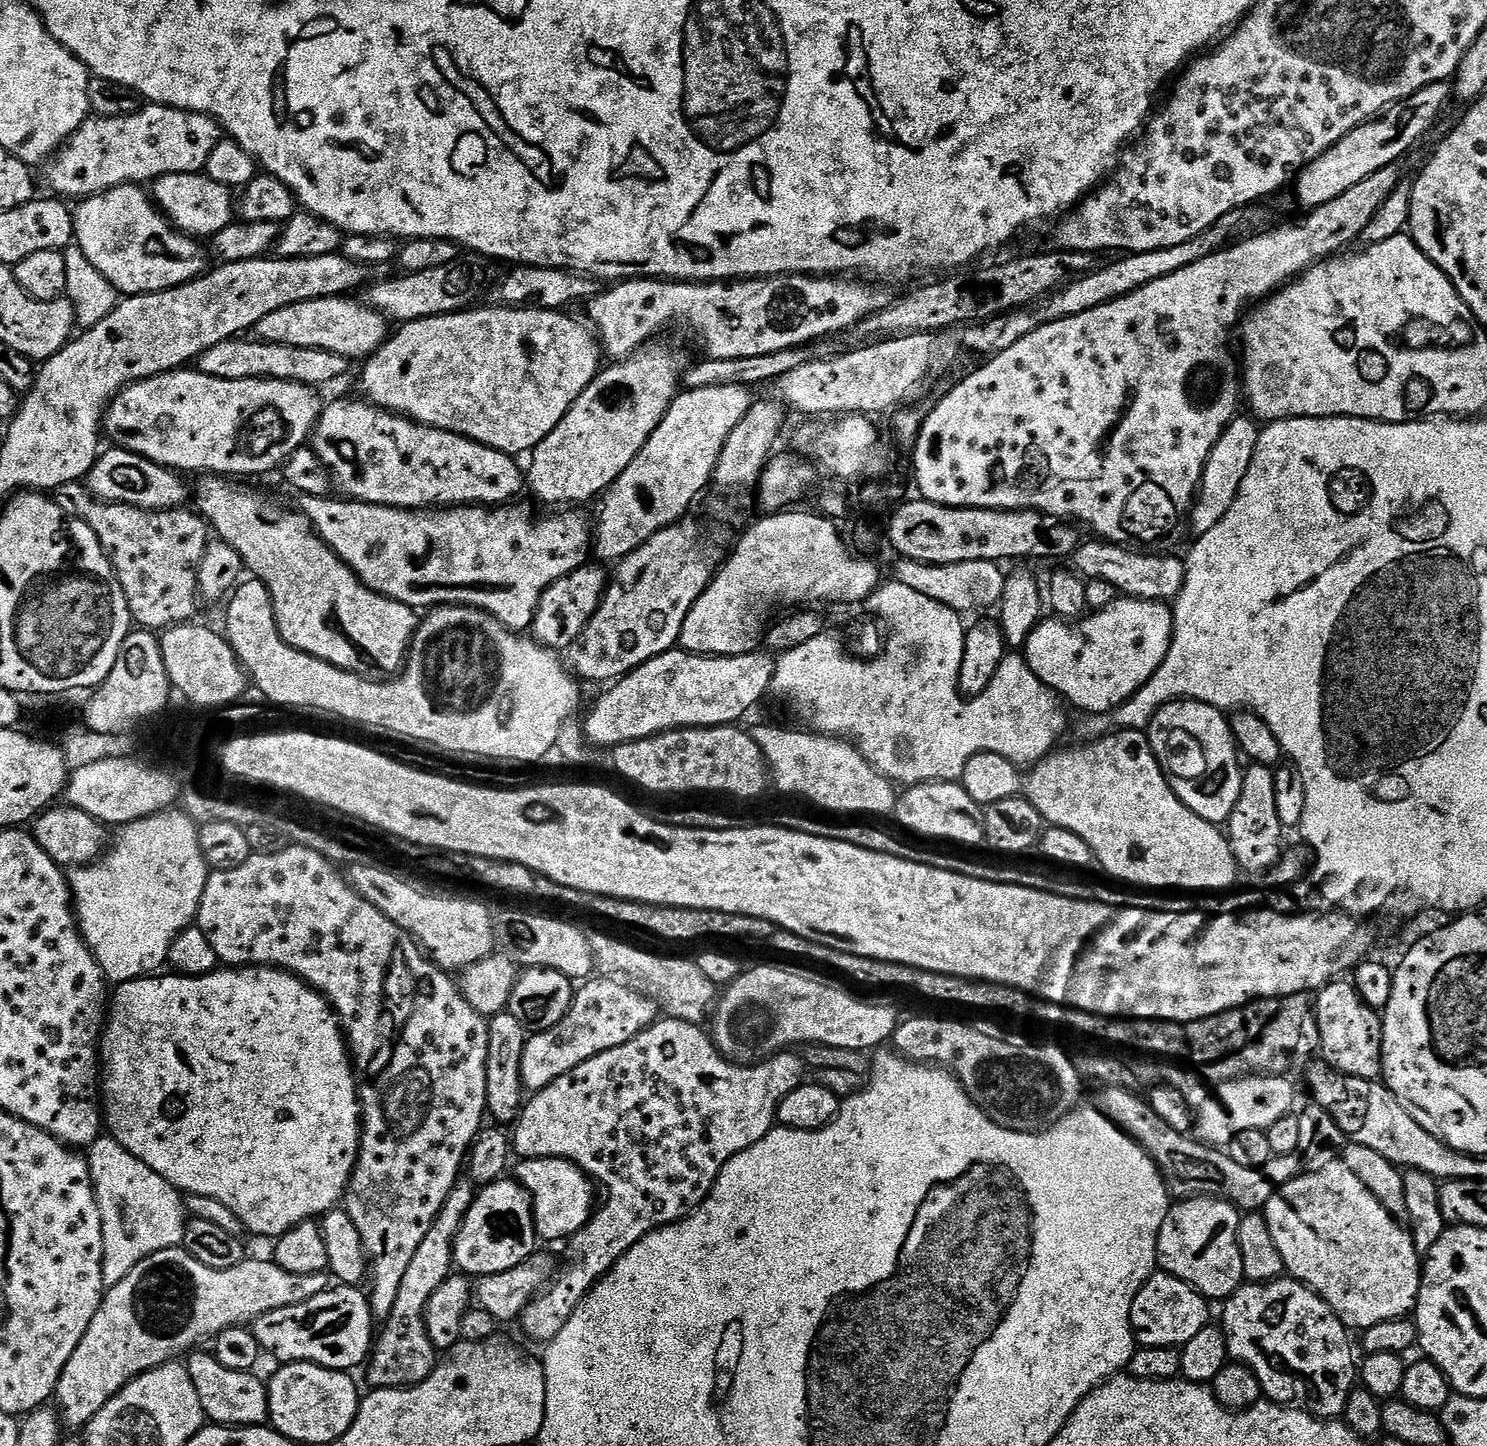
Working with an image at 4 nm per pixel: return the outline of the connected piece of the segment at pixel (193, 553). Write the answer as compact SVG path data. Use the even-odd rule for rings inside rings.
M80 482L64 484L58 489L58 496L61 501L72 500L76 511L73 513L85 520L100 539L126 594L133 621L141 629L167 630L195 617L192 615L198 601L196 571L210 539L210 528L203 516L188 512L187 507L151 512L129 504L109 504L96 499Z

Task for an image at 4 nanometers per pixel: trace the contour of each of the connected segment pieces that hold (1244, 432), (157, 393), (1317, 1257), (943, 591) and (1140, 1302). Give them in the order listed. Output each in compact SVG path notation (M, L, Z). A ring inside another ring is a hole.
M1240 414L1235 420L1231 420L1228 429L1221 434L1220 441L1214 446L1204 467L1200 487L1190 513L1190 528L1197 537L1206 534L1206 530L1214 530L1214 526L1222 522L1226 510L1234 506L1234 498L1238 498L1238 486L1242 486L1242 478L1246 478L1246 470L1250 470L1250 462L1258 446L1260 430L1261 425L1251 415Z
M177 370L175 372L163 372L161 376L151 376L148 380L138 380L134 384L129 384L122 391L116 393L115 400L108 405L106 415L102 421L103 431L112 439L111 443L117 448L125 448L139 456L145 456L147 460L152 460L155 464L162 464L166 468L179 470L181 473L200 472L199 474L215 474L225 478L244 478L240 476L260 476L263 472L272 472L281 467L294 450L305 447L309 443L312 429L316 427L316 422L320 418L322 403L316 397L315 387L299 384L293 380L270 380L261 378L258 380L223 380L217 376L207 376L205 372L199 370Z
M1359 1146L1348 1148L1337 1160L1332 1160L1329 1164L1327 1162L1321 1163L1315 1170L1305 1171L1303 1174L1295 1176L1290 1182L1286 1182L1281 1188L1277 1188L1275 1194L1270 1198L1270 1202L1262 1211L1270 1226L1270 1235L1274 1238L1274 1243L1278 1245L1278 1254L1282 1254L1282 1262L1287 1275L1318 1293L1336 1311L1336 1316L1344 1323L1345 1328L1363 1330L1370 1326L1378 1326L1378 1322L1399 1320L1415 1313L1416 1299L1420 1293L1422 1256L1417 1252L1409 1225L1404 1221L1406 1213L1404 1210L1403 1175L1398 1171L1396 1165L1390 1163L1386 1158L1382 1158L1382 1154Z
M903 558L895 561L895 579L900 580L910 590L918 590L918 594L926 594L926 598L934 598L939 606L945 604L955 612L967 613L967 608L988 608L999 605L1004 589L1005 573L1000 572L1001 565L995 560L979 560L978 562L958 562L957 564L923 564Z
M1163 1270L1153 1272L1142 1290L1138 1290L1138 1298L1134 1298L1134 1306L1130 1310L1132 1333L1136 1335L1137 1345L1142 1348L1183 1348L1186 1342L1190 1342L1190 1338L1194 1338L1194 1334L1198 1334L1198 1330L1209 1327L1208 1308L1209 1301L1177 1276Z

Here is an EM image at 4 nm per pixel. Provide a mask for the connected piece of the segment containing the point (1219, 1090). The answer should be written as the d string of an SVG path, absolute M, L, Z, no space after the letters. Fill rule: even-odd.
M1261 1074L1258 1076L1240 1076L1219 1085L1215 1089L1220 1104L1212 1100L1200 1116L1208 1120L1207 1143L1212 1146L1226 1146L1234 1138L1236 1132L1242 1130L1267 1130L1278 1122L1278 1118L1289 1115L1293 1111L1292 1103L1296 1100L1296 1088L1288 1081L1289 1077L1284 1074Z

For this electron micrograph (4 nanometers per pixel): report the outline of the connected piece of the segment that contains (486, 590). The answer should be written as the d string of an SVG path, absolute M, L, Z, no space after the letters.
M300 496L298 502L299 511L304 513L304 517L312 523L316 529L316 535L321 540L333 548L340 556L341 560L356 573L357 578L366 587L373 588L375 592L380 592L384 596L389 596L392 600L397 600L403 604L409 604L414 610L431 610L439 608L441 604L465 604L467 608L481 608L483 612L488 612L498 622L502 622L514 633L520 634L531 629L532 620L536 616L536 607L542 598L542 594L554 582L558 582L566 574L570 574L575 568L585 567L588 554L590 556L590 545L593 543L594 528L583 516L580 510L564 510L561 516L544 516L541 520L535 520L532 512L520 502L509 502L503 506L461 506L459 508L446 508L443 510L409 510L407 508L387 508L381 504L362 504L359 500L349 500L339 498L332 500L323 496Z

